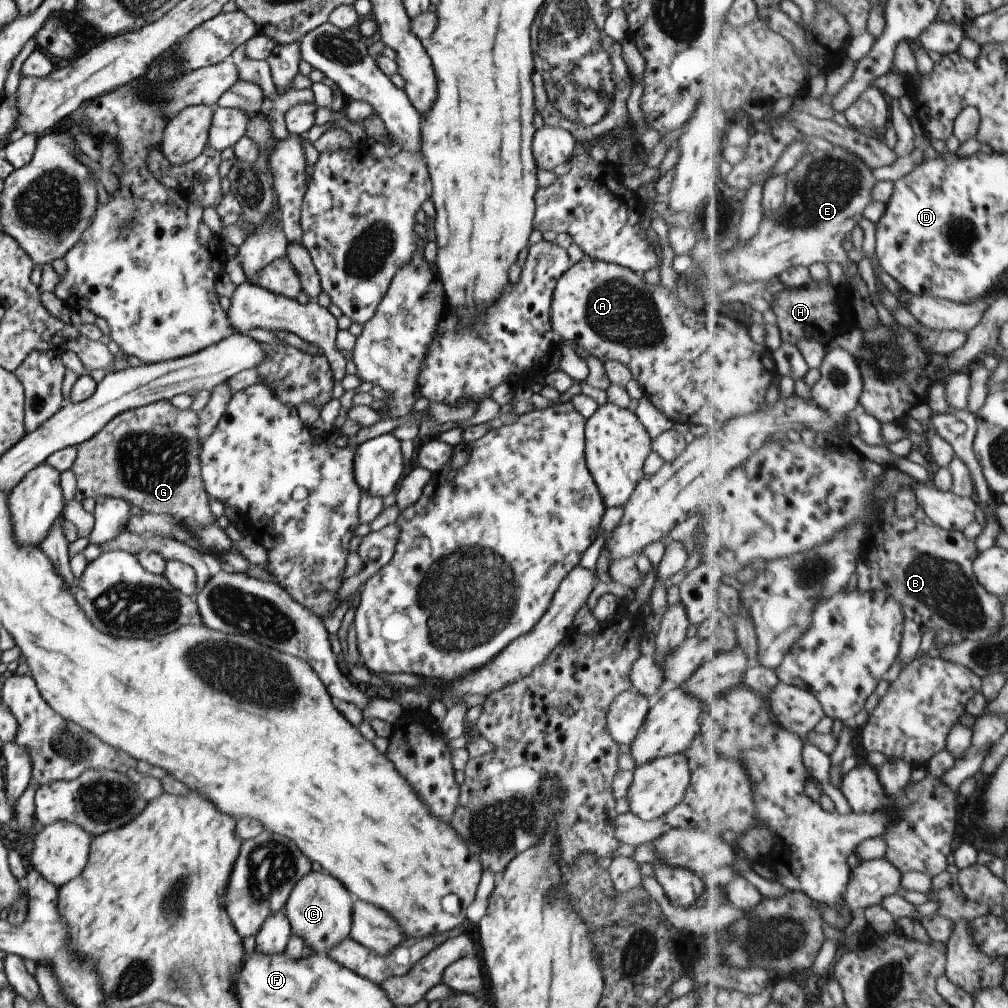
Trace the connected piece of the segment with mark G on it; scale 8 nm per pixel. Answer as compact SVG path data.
M170 400L119 412L89 440L76 446L76 456L70 466L76 480L73 499L81 503L85 498L111 496L144 512L172 515L181 522L199 526L215 524L216 517L209 510L209 496L200 476L199 451L202 442L197 438L197 424L198 415L193 410L177 409Z

